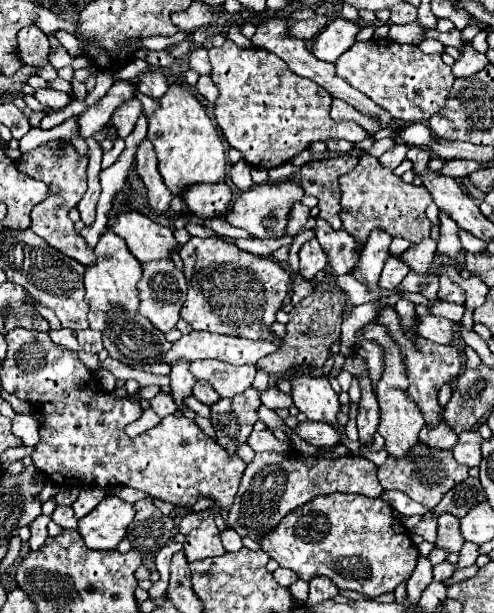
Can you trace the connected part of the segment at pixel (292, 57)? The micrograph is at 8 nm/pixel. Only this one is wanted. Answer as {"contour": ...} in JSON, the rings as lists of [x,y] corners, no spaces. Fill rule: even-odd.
{"contour":[[[268,20],[266,24],[260,24],[258,30],[256,30],[256,34],[254,34],[254,38],[252,38],[252,44],[258,46],[258,48],[262,48],[262,50],[268,50],[268,52],[276,54],[278,58],[282,58],[282,60],[288,64],[288,68],[290,68],[294,74],[314,80],[316,84],[320,84],[322,88],[326,88],[334,98],[340,98],[340,100],[352,104],[358,112],[378,116],[378,118],[382,120],[382,122],[380,122],[382,128],[388,126],[388,122],[390,122],[390,114],[388,114],[384,108],[380,108],[378,104],[374,104],[370,98],[366,98],[362,92],[358,92],[358,90],[354,90],[350,84],[346,84],[346,80],[342,80],[340,76],[336,76],[336,72],[334,72],[334,64],[326,64],[326,62],[318,60],[316,56],[312,56],[312,52],[308,50],[308,46],[306,46],[304,40],[298,40],[298,38],[288,36],[288,34],[286,34],[286,22],[284,22],[284,20]]]}

